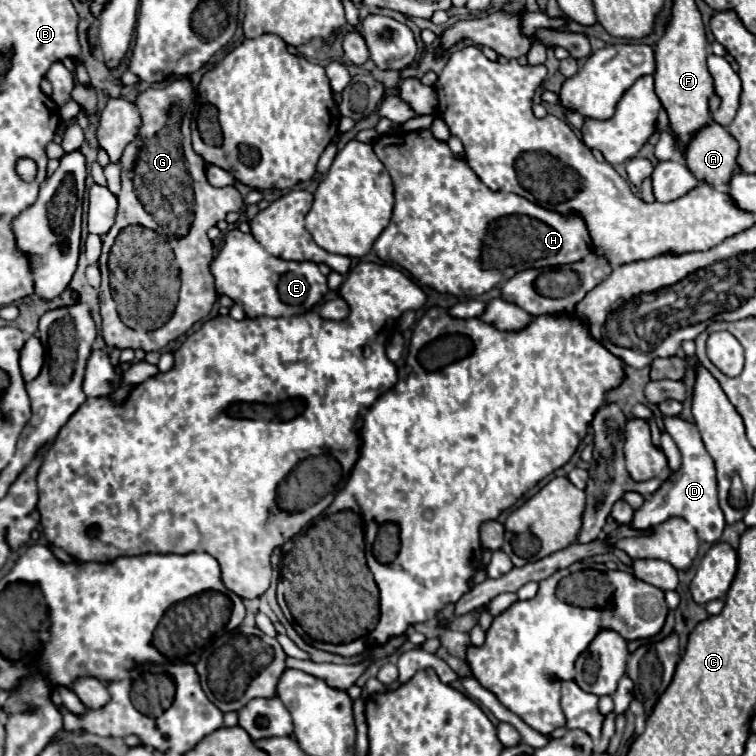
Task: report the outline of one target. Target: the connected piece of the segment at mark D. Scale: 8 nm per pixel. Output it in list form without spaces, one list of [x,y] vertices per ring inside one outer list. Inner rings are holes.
[[[665,417],[665,429],[671,435],[671,439],[677,443],[681,457],[683,457],[683,465],[679,471],[675,471],[667,477],[667,481],[653,495],[653,499],[643,503],[635,511],[629,527],[631,529],[649,529],[653,525],[663,523],[669,517],[681,515],[689,525],[695,527],[701,541],[715,543],[723,533],[725,519],[723,519],[723,511],[721,511],[719,501],[717,501],[717,479],[715,479],[713,459],[709,457],[703,441],[701,441],[699,429],[693,423],[679,419],[679,417]]]

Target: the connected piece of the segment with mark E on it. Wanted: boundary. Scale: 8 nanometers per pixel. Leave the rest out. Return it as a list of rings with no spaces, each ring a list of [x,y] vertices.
[[[231,229],[225,235],[221,253],[211,263],[215,275],[215,289],[219,295],[231,297],[245,309],[247,317],[291,317],[313,309],[329,291],[327,277],[311,261],[283,261],[267,253],[255,237]]]

